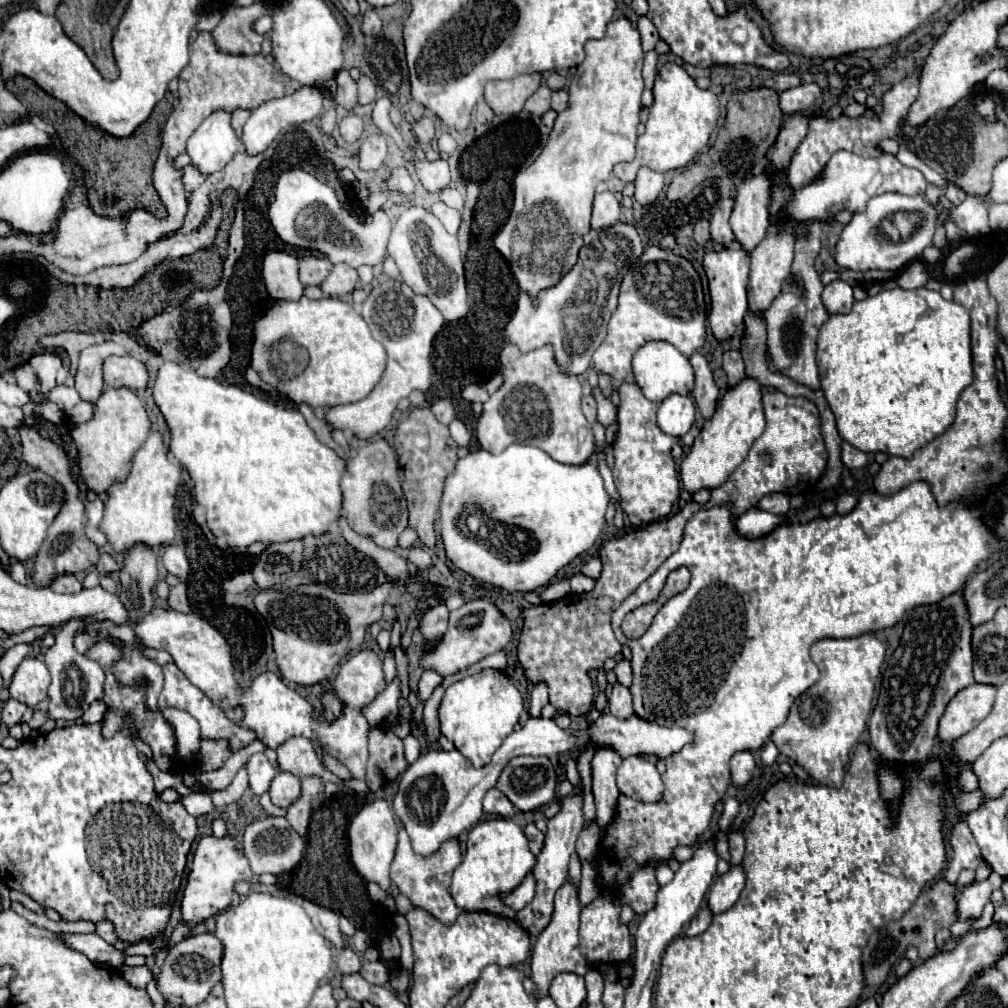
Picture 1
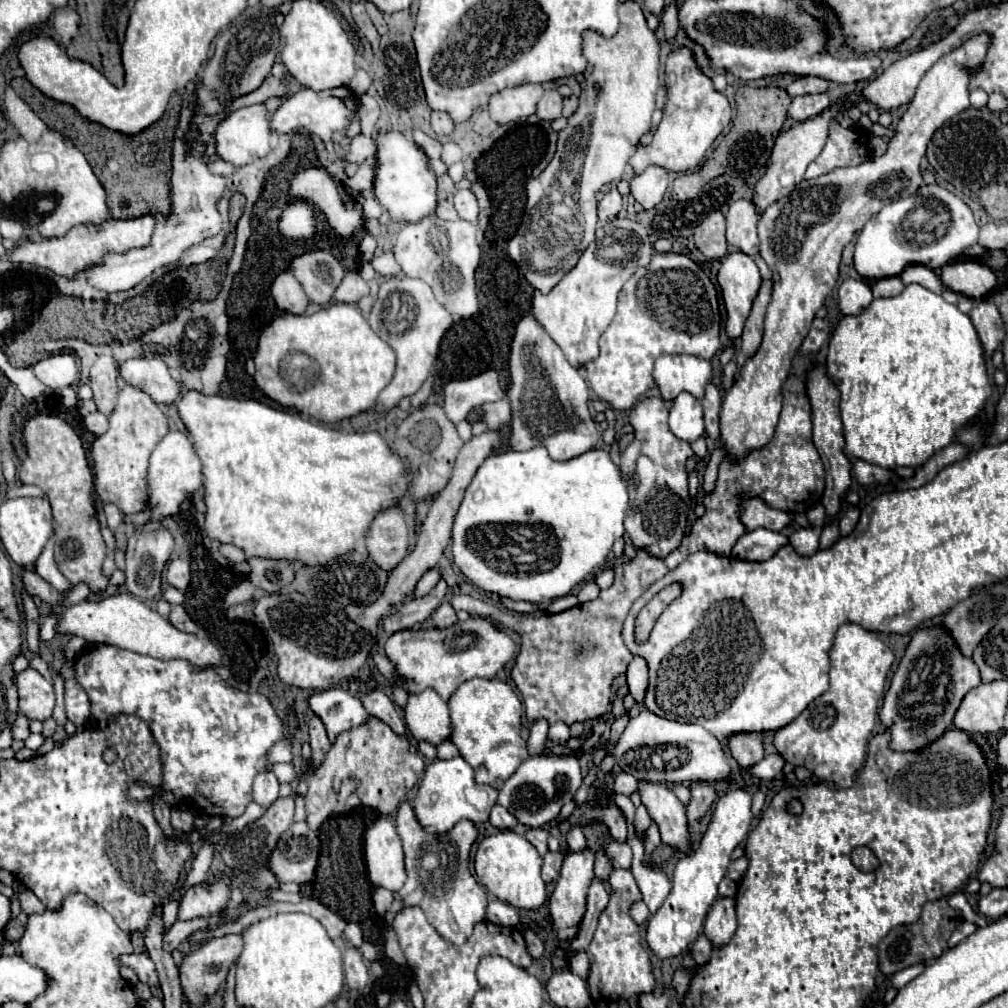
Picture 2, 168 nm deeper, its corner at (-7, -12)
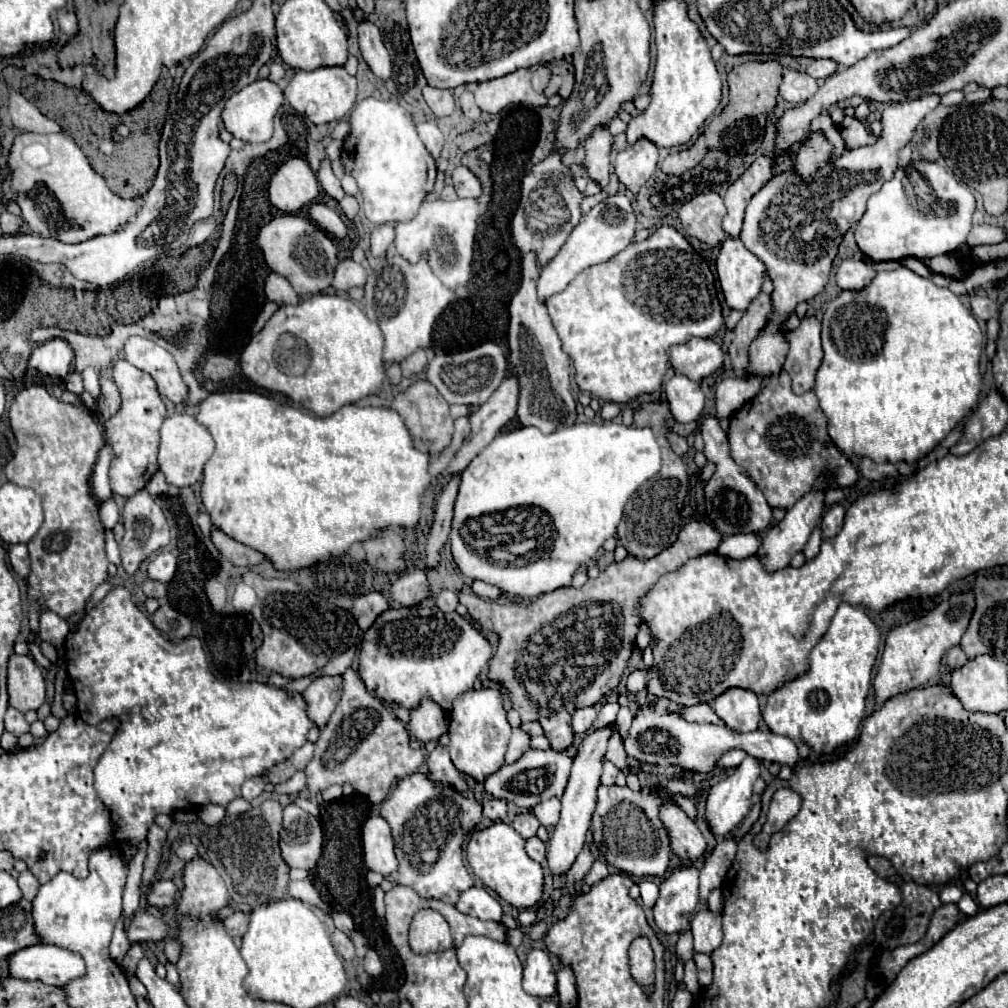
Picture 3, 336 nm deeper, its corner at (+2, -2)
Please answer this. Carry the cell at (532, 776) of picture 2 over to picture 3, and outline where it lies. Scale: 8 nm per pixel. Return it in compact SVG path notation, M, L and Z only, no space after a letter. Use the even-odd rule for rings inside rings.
M528 749L514 765L504 765L498 773L492 773L484 779L484 789L498 797L498 799L506 799L516 803L518 807L534 807L540 801L546 801L550 797L562 797L568 775L570 775L570 765L572 765L572 757L566 751L536 751L536 749Z

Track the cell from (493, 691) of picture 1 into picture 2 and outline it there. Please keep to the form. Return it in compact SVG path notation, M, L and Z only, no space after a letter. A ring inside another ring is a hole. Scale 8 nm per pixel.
M471 679L463 683L449 699L451 715L451 741L459 749L461 757L475 769L475 781L503 787L507 777L515 773L515 767L529 757L527 745L521 739L521 713L523 705L509 683L493 679Z

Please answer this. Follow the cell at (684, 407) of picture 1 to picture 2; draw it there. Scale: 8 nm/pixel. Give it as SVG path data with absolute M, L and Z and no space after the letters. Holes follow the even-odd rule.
M681 393L669 409L669 429L671 433L687 443L693 443L705 433L703 427L703 409L701 401L695 399L693 395Z

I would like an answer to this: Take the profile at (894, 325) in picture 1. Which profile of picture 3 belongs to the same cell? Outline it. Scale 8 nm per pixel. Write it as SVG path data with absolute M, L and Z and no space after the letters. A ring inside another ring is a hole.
M900 267L896 271L882 271L878 273L872 283L860 291L842 291L838 293L826 307L824 317L822 317L822 349L824 349L824 359L816 371L816 383L814 391L820 399L820 409L830 421L828 433L836 447L848 455L848 457L870 457L874 463L916 463L918 459L926 457L954 427L958 427L964 417L976 407L978 397L980 397L980 385L982 385L982 373L980 373L980 355L982 349L986 347L986 339L970 313L970 309L962 303L958 295L954 295L948 289L951 280L940 274L933 273L930 279L916 275L914 271Z

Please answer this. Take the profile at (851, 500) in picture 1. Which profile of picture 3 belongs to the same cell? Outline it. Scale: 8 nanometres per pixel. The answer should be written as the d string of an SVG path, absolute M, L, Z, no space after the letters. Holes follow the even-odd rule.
M832 505L824 511L820 529L822 529L822 539L830 539L834 537L840 529L842 529L842 521L844 521L844 507L842 505Z

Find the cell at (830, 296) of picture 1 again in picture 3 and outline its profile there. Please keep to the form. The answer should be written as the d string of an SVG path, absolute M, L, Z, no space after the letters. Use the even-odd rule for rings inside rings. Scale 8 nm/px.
M846 259L840 263L838 273L836 273L836 283L840 289L850 289L850 291L858 291L862 287L866 287L872 279L874 279L876 271L872 269L872 265L868 261L854 261L854 259Z

